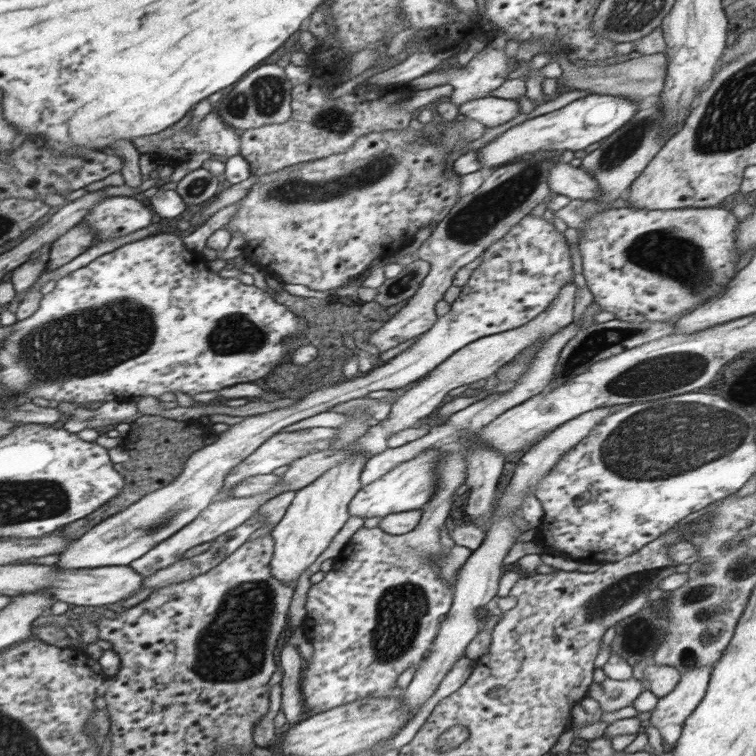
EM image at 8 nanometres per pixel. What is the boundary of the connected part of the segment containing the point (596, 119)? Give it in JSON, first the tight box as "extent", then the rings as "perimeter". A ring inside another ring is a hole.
{"extent":[478,94,639,168],"perimeter":[[[594,94],[579,98],[568,105],[517,124],[498,135],[484,147],[478,149],[482,167],[490,168],[512,163],[536,151],[555,154],[556,151],[591,149],[603,138],[610,136],[639,110],[639,104],[626,97]]]}

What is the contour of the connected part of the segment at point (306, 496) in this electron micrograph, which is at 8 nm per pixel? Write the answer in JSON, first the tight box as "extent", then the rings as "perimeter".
{"extent":[270,456,367,585],"perimeter":[[[366,456],[348,457],[347,462],[338,463],[335,467],[330,467],[326,473],[321,474],[314,482],[294,492],[292,502],[286,510],[286,515],[270,532],[272,539],[274,539],[270,572],[274,575],[274,578],[286,583],[286,585],[288,583],[297,584],[302,572],[328,548],[334,536],[338,534],[338,531],[351,516],[349,514],[349,504],[355,494],[363,487],[360,476],[367,459]]]}

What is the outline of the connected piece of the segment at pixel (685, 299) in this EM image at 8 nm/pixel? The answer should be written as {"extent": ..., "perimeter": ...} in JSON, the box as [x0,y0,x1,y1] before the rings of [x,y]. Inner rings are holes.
{"extent":[579,207,740,324],"perimeter":[[[623,207],[606,209],[590,217],[584,225],[579,250],[583,274],[593,293],[593,301],[601,307],[601,312],[614,313],[614,319],[630,324],[667,321],[700,303],[705,304],[737,274],[736,265],[740,259],[735,244],[738,223],[731,210],[716,207],[668,210]]]}

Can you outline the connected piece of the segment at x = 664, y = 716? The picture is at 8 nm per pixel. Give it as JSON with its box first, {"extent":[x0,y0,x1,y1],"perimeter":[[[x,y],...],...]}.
{"extent":[651,666,712,730],"perimeter":[[[701,666],[682,673],[676,687],[658,699],[651,711],[651,726],[657,730],[666,724],[684,724],[704,698],[712,669],[711,666]]]}

